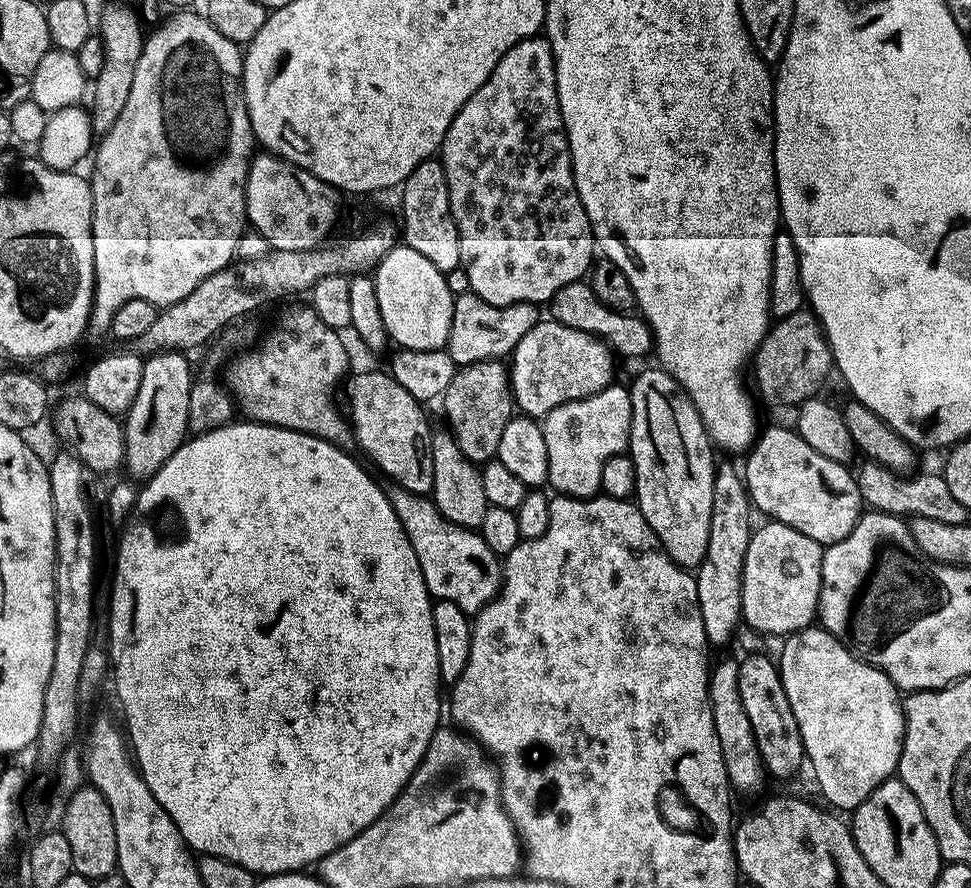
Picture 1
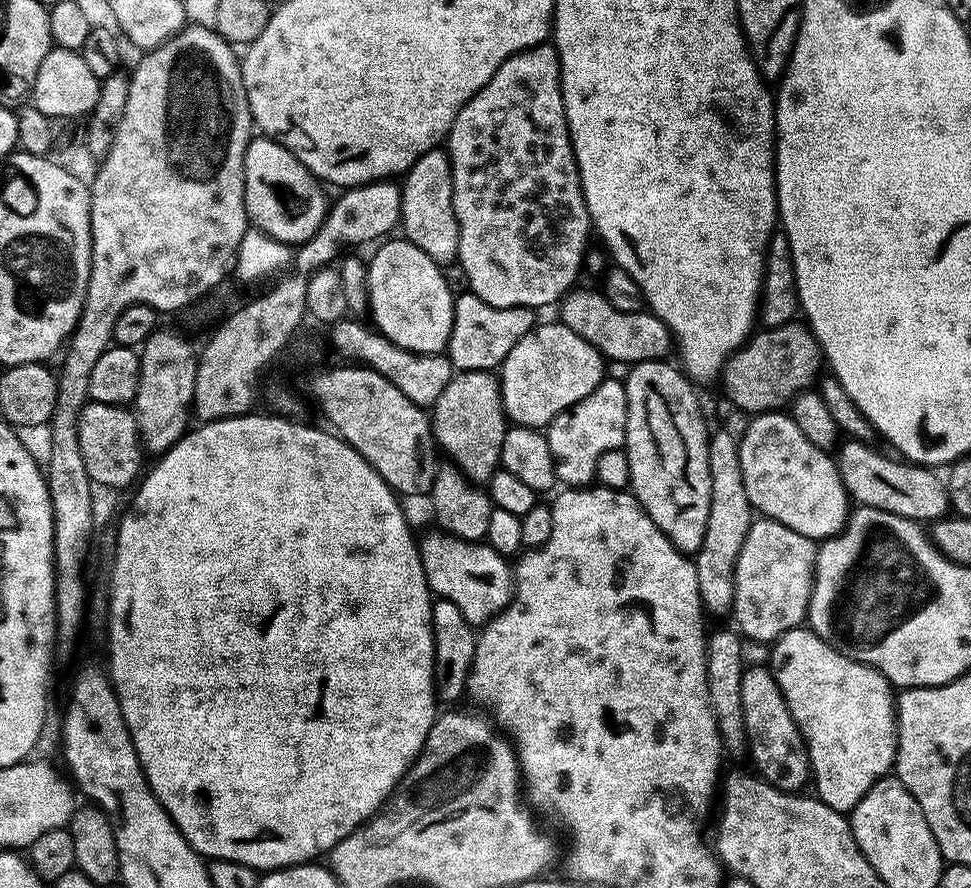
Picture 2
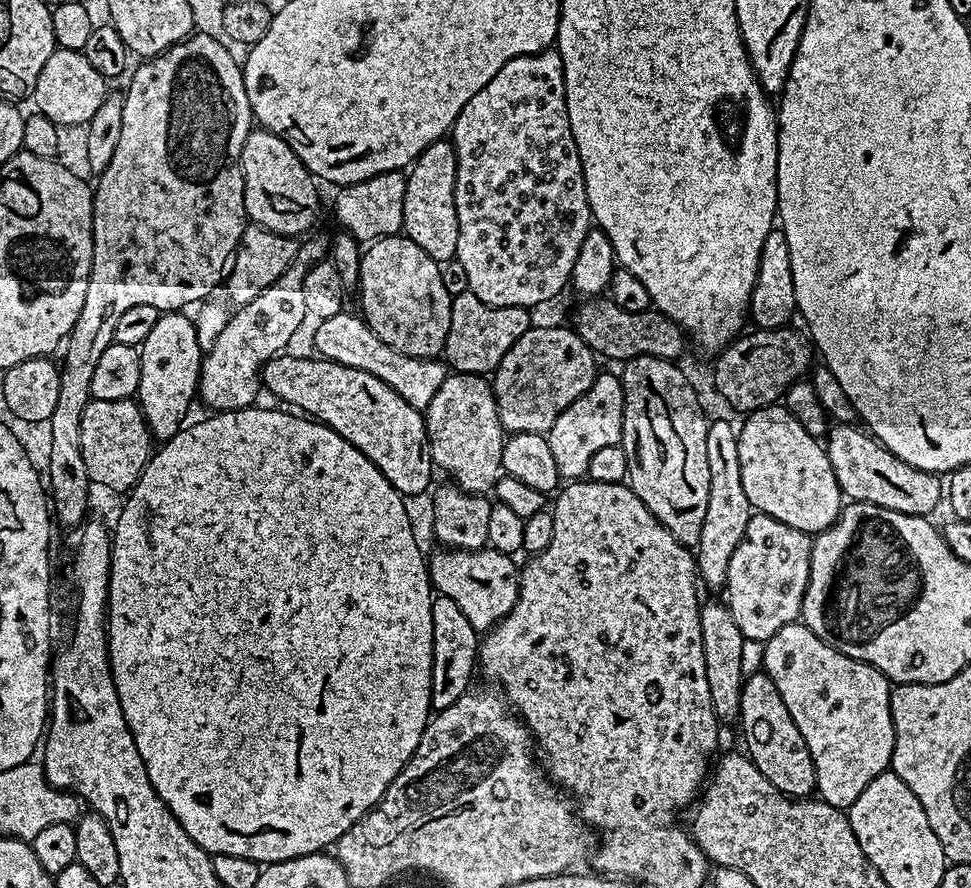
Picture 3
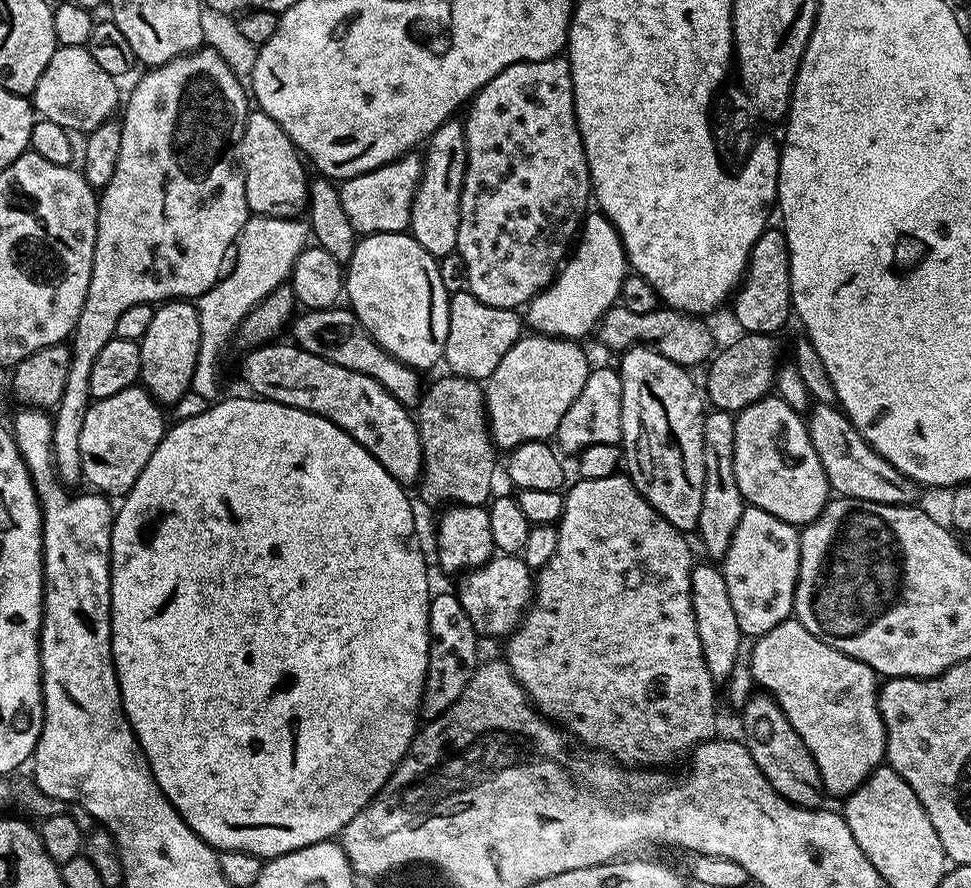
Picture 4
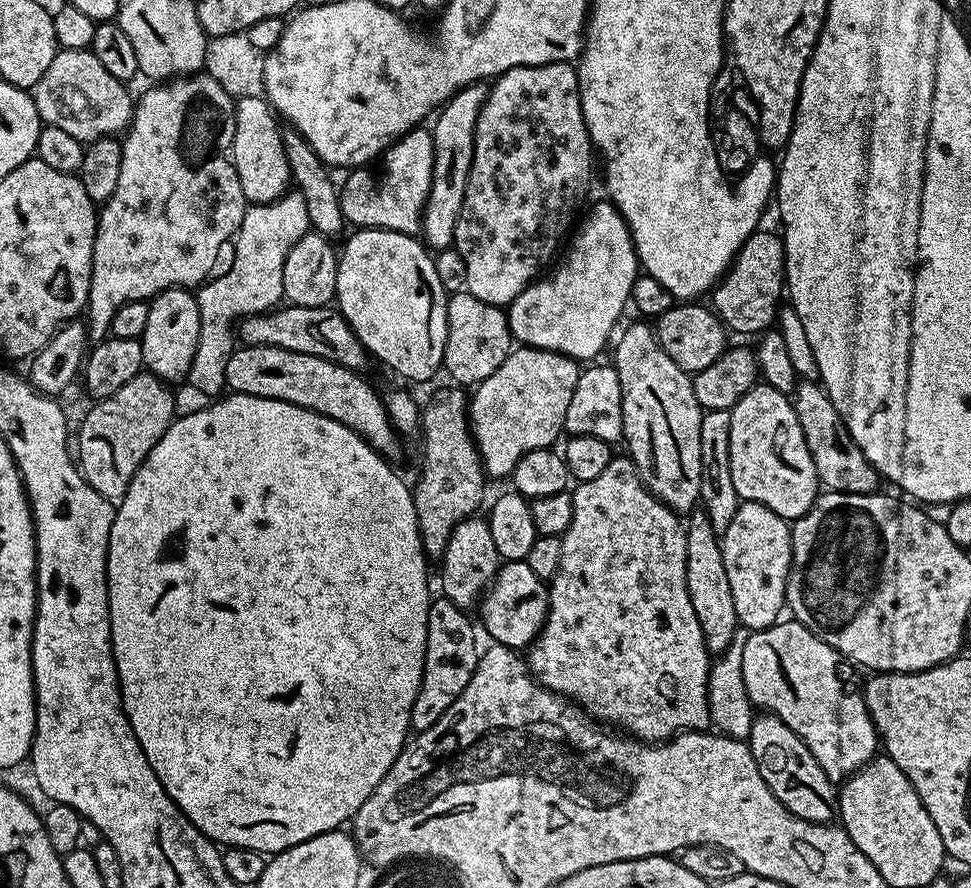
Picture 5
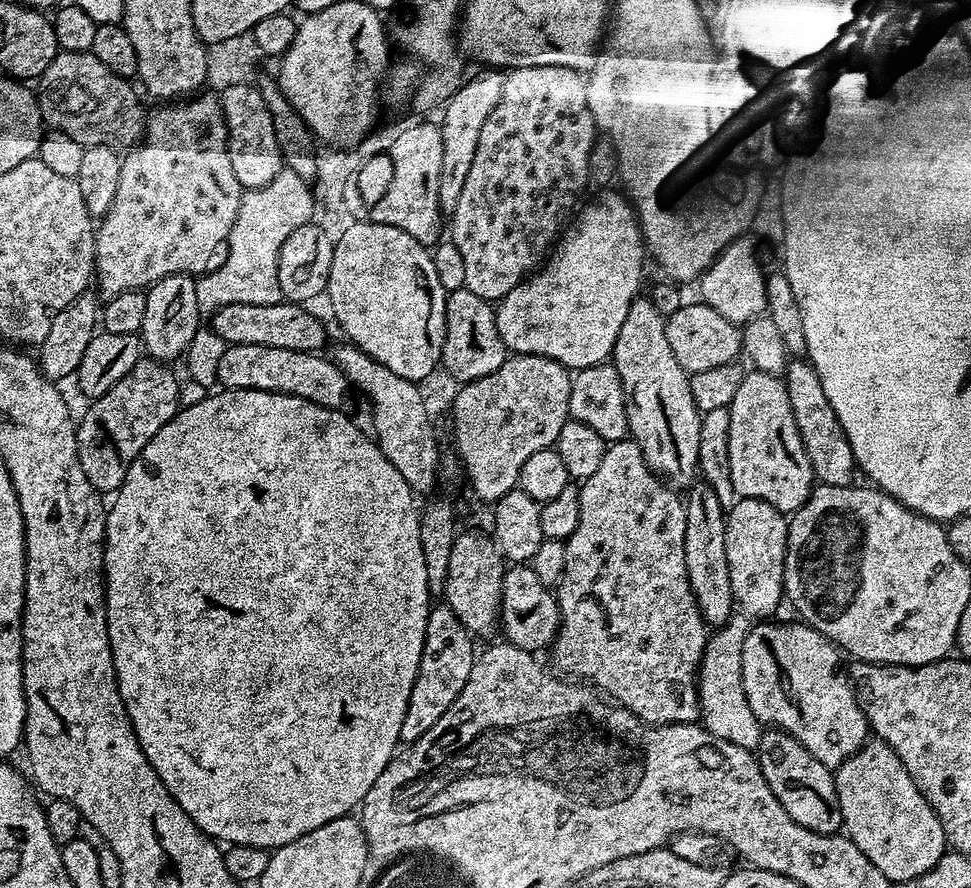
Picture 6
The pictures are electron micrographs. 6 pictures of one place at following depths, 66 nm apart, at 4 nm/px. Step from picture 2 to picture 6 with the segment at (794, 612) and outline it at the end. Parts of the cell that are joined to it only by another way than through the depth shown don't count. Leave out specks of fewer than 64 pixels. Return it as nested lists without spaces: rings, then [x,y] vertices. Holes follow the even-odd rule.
[[[745,496],[726,512],[726,563],[730,566],[730,590],[739,611],[749,618],[768,618],[785,599],[784,559],[788,545],[788,520],[785,513],[778,511],[770,502]]]

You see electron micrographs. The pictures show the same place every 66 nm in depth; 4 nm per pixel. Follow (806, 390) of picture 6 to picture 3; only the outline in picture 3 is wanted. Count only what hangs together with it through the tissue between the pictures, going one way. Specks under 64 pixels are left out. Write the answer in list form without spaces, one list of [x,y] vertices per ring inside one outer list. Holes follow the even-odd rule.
[[[833,423],[826,433],[826,447],[830,466],[834,466],[834,478],[838,478],[841,493],[849,501],[858,504],[873,504],[886,510],[898,510],[911,516],[933,515],[939,504],[942,504],[942,480],[935,472],[923,472],[906,462],[902,462],[893,452],[886,450],[875,436],[851,424]]]

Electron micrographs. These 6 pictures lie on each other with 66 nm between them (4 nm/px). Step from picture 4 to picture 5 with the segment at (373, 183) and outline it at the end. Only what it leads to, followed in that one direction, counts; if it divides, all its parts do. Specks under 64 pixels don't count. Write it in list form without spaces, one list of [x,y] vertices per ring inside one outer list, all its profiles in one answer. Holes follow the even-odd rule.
[[[427,127],[412,128],[392,141],[383,153],[384,173],[380,185],[372,188],[368,168],[361,166],[347,173],[344,186],[339,189],[341,210],[349,225],[357,229],[385,228],[416,236],[421,231],[424,219],[424,203],[430,194],[430,182],[434,174],[434,138]]]

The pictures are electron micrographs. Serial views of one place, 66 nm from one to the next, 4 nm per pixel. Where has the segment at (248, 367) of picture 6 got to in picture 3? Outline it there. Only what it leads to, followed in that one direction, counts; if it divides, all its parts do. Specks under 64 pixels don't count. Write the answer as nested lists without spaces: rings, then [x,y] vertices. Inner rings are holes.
[[[279,354],[267,362],[262,371],[262,384],[272,396],[277,396],[280,400],[285,400],[285,405],[315,418],[321,424],[327,424],[329,428],[334,429],[346,442],[350,442],[378,470],[388,479],[390,486],[398,490],[401,496],[413,496],[429,491],[433,487],[432,472],[434,465],[432,463],[432,447],[428,441],[428,425],[426,416],[417,405],[406,402],[402,394],[398,394],[382,378],[374,374],[366,374],[366,370],[358,370],[350,366],[336,364],[332,360],[315,358],[311,360],[308,356],[288,356],[289,354]]]

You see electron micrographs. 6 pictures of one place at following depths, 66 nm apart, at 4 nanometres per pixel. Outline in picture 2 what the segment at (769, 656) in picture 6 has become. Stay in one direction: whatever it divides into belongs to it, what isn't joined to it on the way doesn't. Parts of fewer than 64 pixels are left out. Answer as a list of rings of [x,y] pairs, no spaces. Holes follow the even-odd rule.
[[[801,626],[799,628],[792,628],[789,632],[784,633],[775,641],[774,647],[776,649],[772,652],[772,661],[770,667],[776,673],[776,681],[782,690],[782,694],[786,698],[786,706],[790,706],[790,714],[794,718],[796,725],[800,727],[800,732],[804,736],[804,744],[808,748],[808,762],[810,765],[810,776],[814,781],[816,780],[815,795],[826,806],[830,806],[836,812],[845,814],[851,813],[852,809],[866,793],[868,793],[879,780],[885,779],[893,771],[896,763],[896,705],[894,703],[894,688],[888,683],[886,677],[881,672],[877,672],[869,664],[860,664],[857,660],[852,659],[851,656],[845,654],[835,643],[827,644],[823,640],[819,631],[813,630],[808,626]]]

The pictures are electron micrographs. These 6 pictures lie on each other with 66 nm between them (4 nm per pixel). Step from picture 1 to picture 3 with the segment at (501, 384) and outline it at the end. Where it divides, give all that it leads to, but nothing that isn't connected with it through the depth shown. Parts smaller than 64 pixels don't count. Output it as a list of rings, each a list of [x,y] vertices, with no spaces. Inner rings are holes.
[[[475,372],[449,374],[438,394],[426,405],[426,423],[433,465],[448,472],[447,479],[457,488],[477,494],[491,493],[502,475],[506,433],[498,414],[496,390],[489,377]]]

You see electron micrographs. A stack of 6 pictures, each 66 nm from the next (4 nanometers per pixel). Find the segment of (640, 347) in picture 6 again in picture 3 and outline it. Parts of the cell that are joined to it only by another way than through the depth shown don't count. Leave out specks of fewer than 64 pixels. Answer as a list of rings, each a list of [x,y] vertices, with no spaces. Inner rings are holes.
[[[640,356],[623,365],[624,439],[622,447],[628,459],[628,478],[634,494],[642,498],[646,510],[678,538],[680,544],[694,546],[702,538],[702,521],[706,519],[706,502],[710,502],[710,466],[706,463],[706,430],[709,417],[704,417],[700,400],[684,372],[673,361]]]

